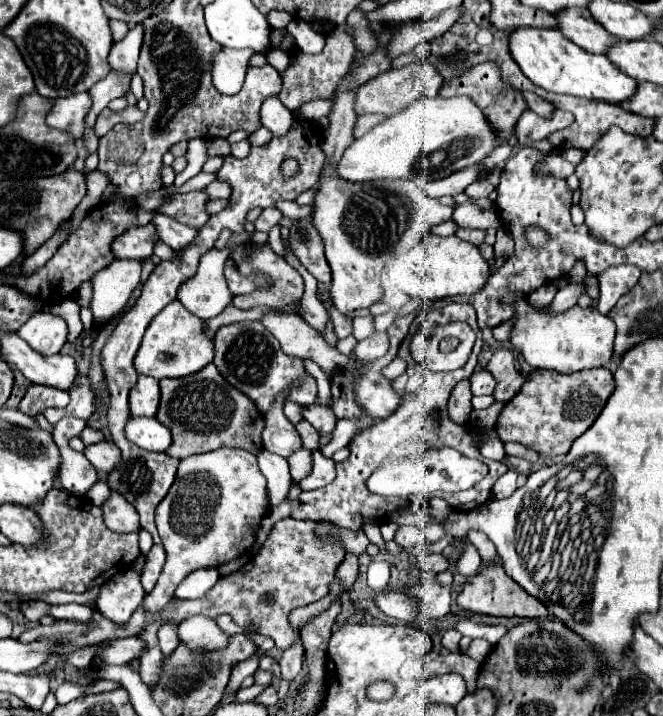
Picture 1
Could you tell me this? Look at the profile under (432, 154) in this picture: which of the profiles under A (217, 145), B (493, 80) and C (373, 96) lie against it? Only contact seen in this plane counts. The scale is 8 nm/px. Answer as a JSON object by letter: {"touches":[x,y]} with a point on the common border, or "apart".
{"A":"apart","B":{"touches":[480,109]},"C":{"touches":[408,104]}}

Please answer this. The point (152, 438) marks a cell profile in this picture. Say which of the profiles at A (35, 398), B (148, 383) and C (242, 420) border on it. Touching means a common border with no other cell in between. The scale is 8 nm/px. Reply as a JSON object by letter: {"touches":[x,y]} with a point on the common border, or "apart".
{"A":"apart","B":{"touches":[142,416]},"C":{"touches":[167,428]}}

